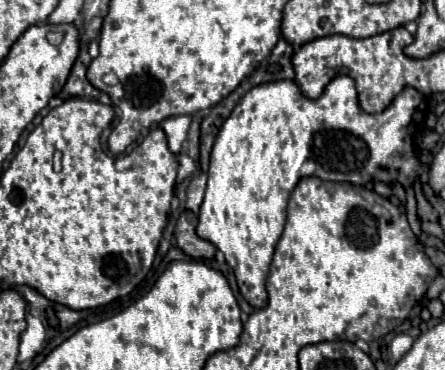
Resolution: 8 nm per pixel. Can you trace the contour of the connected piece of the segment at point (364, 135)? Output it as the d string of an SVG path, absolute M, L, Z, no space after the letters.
M336 76L316 100L302 96L292 80L266 82L254 86L244 94L216 136L210 154L206 196L200 206L200 222L196 232L200 238L210 240L220 252L224 252L226 262L236 274L240 294L252 308L266 306L268 294L264 284L268 268L278 238L284 230L288 198L298 180L304 176L318 176L322 180L350 184L368 184L368 180L382 180L388 184L400 182L404 188L412 186L424 168L416 158L414 138L410 140L408 128L410 124L422 122L424 114L426 98L412 86L406 86L384 112L366 114L358 104L356 86L350 76Z

